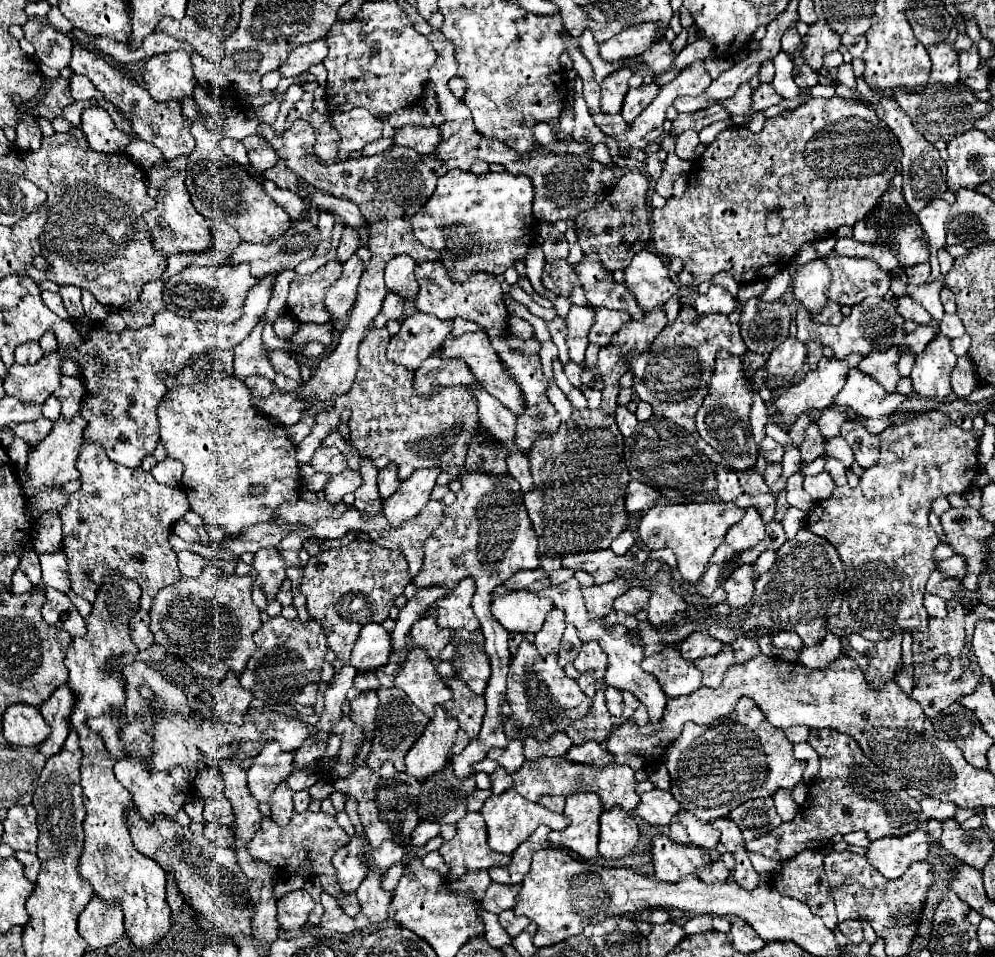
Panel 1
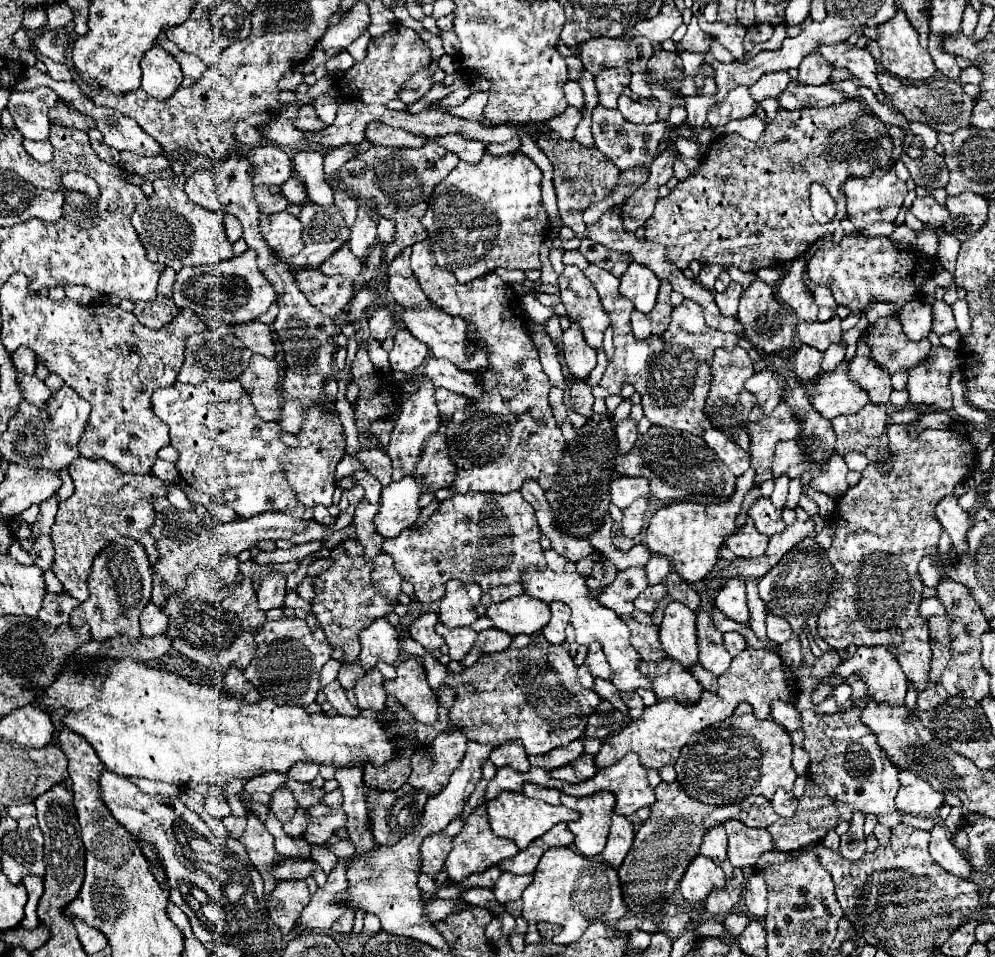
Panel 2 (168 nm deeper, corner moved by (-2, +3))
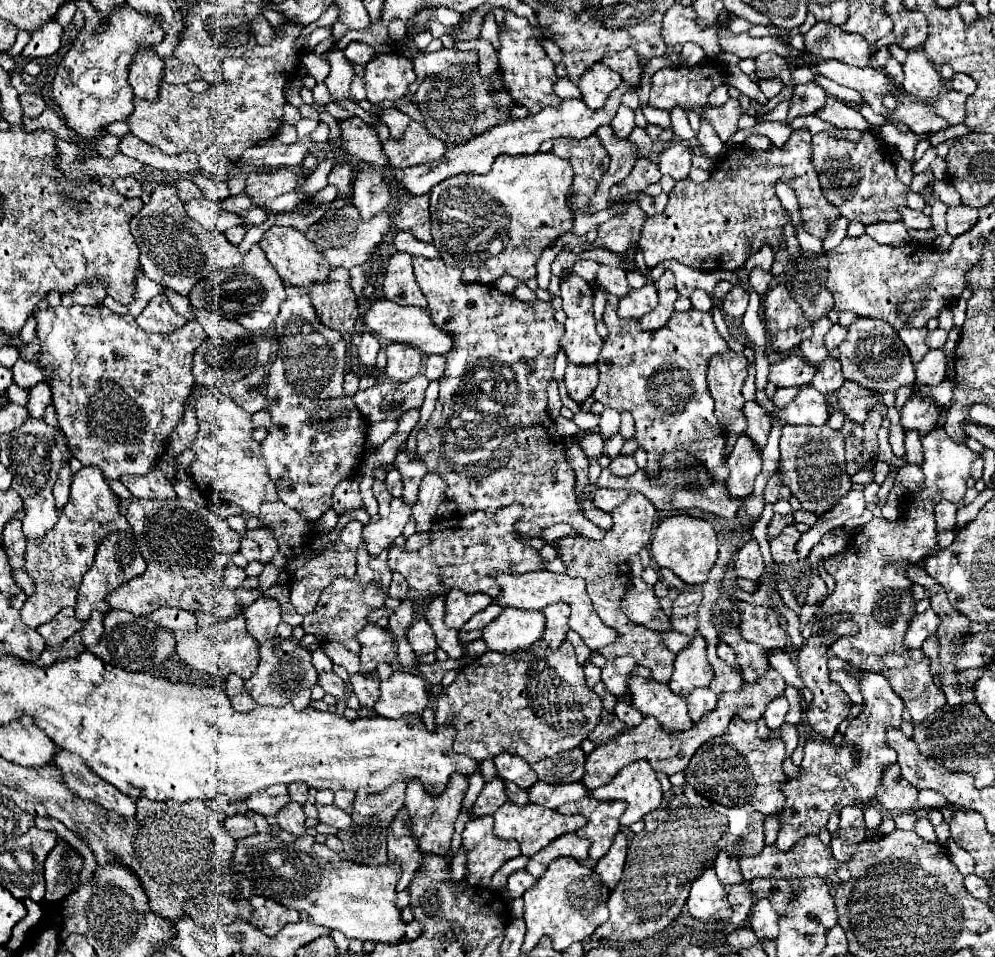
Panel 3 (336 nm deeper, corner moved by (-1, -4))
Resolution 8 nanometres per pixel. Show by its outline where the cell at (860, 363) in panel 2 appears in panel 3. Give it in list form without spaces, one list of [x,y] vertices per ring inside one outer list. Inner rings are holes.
[[[844,381],[844,385],[838,389],[838,401],[848,419],[852,419],[854,423],[864,423],[868,411],[882,405],[882,395],[864,387],[856,387],[856,383]]]

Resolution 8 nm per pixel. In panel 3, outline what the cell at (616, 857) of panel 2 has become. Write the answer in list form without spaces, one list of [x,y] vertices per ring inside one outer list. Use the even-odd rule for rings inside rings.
[[[618,831],[610,851],[598,861],[598,865],[594,869],[610,889],[614,889],[614,885],[620,881],[622,867],[626,861],[626,849],[628,849],[628,839],[622,831]]]

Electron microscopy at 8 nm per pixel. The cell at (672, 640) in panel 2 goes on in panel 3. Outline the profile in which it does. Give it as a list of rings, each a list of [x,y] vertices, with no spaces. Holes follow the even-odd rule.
[[[694,635],[692,643],[676,653],[674,673],[668,687],[674,693],[688,695],[694,687],[708,687],[714,671],[706,659],[706,641],[702,635]]]

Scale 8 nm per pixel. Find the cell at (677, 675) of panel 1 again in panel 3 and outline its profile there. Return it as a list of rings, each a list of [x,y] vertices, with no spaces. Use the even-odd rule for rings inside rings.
[[[632,677],[630,697],[632,705],[640,709],[642,715],[654,715],[660,725],[670,733],[692,727],[686,697],[676,695],[666,683],[644,677]]]

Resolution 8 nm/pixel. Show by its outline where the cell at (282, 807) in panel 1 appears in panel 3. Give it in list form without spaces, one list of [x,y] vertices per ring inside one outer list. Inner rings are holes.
[[[288,803],[284,809],[280,809],[280,813],[276,815],[280,829],[292,833],[292,835],[304,835],[304,811],[300,803]]]

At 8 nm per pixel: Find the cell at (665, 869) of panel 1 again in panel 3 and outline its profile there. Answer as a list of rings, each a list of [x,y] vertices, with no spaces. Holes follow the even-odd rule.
[[[706,869],[700,879],[696,879],[692,883],[690,895],[688,895],[688,911],[694,919],[700,921],[720,921],[720,919],[728,919],[732,915],[724,885],[720,883],[720,879],[716,877],[714,869]]]

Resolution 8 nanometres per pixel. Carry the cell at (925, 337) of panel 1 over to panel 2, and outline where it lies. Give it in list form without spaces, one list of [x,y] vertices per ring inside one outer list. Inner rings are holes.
[[[897,316],[879,318],[877,322],[869,324],[865,344],[871,348],[871,358],[877,366],[885,368],[887,372],[911,370],[931,350],[931,342],[925,338],[921,342],[911,342]]]

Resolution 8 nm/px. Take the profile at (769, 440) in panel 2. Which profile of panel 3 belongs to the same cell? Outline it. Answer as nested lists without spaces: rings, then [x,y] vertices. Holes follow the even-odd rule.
[[[742,433],[726,463],[730,469],[730,479],[726,481],[728,493],[738,499],[748,497],[754,489],[756,475],[762,471],[762,449],[750,441],[748,433]]]

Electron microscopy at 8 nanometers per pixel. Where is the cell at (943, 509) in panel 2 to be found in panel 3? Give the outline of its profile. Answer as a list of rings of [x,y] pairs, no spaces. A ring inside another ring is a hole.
[[[938,503],[936,505],[936,531],[954,531],[956,529],[956,511],[954,503]]]

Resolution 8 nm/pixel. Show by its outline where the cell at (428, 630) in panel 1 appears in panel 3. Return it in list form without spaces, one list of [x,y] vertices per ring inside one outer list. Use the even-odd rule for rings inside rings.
[[[426,619],[416,621],[410,629],[408,629],[408,643],[412,645],[416,655],[426,655],[426,653],[434,653],[438,649],[436,639],[434,639],[434,631],[428,625]]]

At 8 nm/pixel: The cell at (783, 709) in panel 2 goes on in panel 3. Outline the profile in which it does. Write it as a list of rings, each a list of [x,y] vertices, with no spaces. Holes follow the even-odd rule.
[[[786,697],[774,699],[774,701],[766,707],[766,713],[764,713],[766,725],[768,725],[770,729],[776,729],[776,727],[784,725],[786,713],[788,713],[788,701],[786,701]]]

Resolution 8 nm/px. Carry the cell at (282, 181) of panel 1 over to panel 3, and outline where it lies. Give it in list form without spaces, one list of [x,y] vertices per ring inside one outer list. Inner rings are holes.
[[[326,185],[324,189],[320,189],[320,191],[312,197],[312,205],[314,205],[314,207],[318,207],[318,205],[324,205],[324,203],[332,203],[332,201],[336,199],[336,195],[338,195],[336,187]]]

